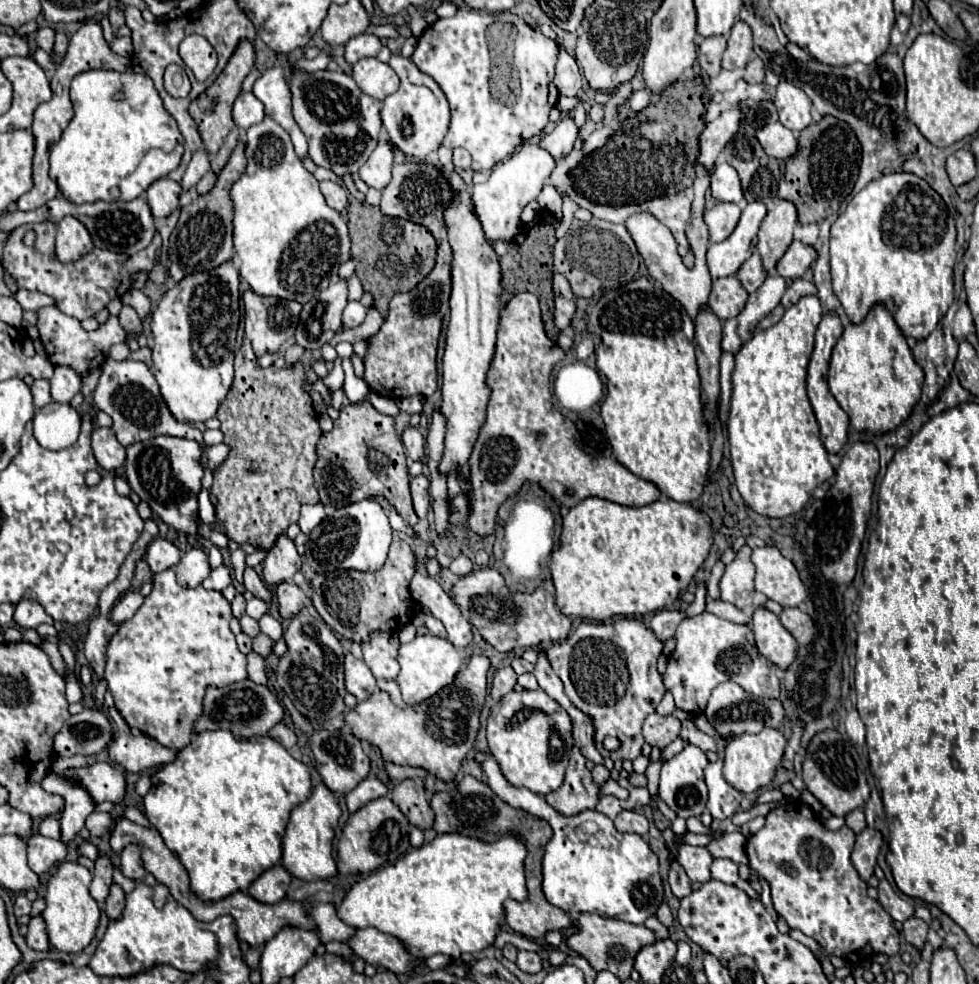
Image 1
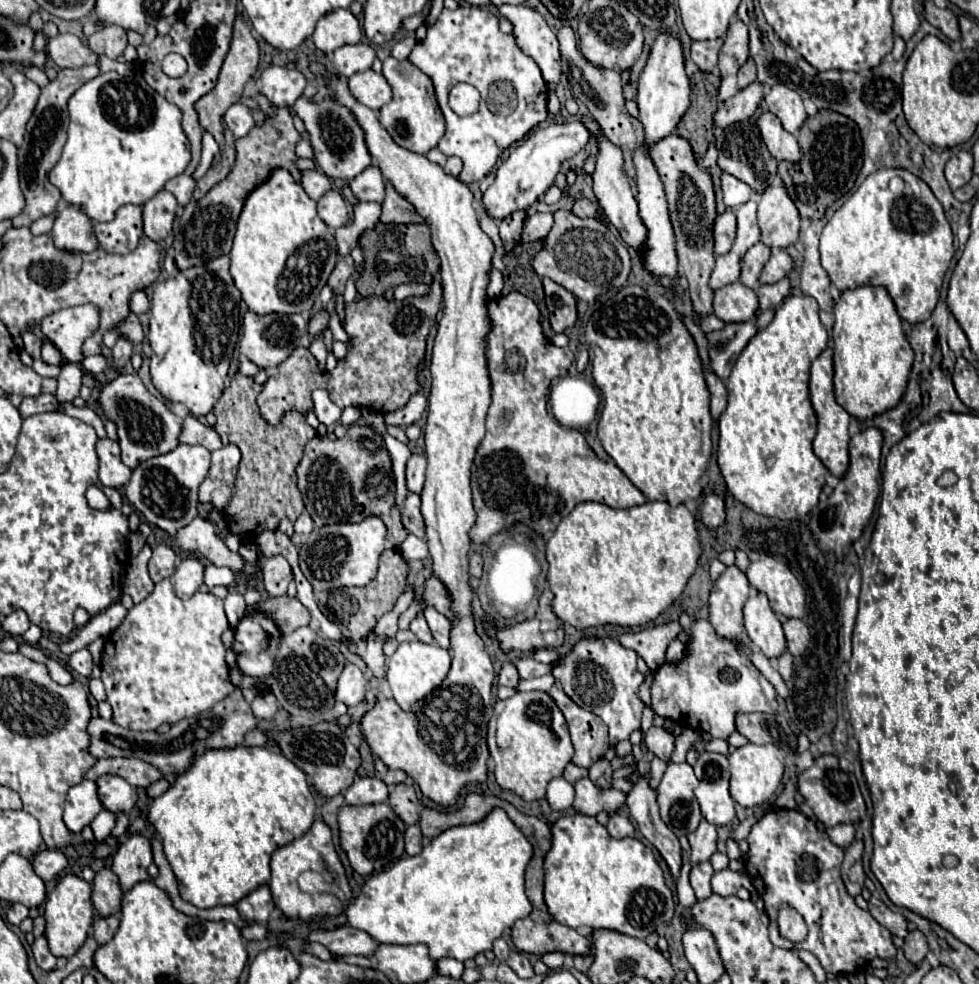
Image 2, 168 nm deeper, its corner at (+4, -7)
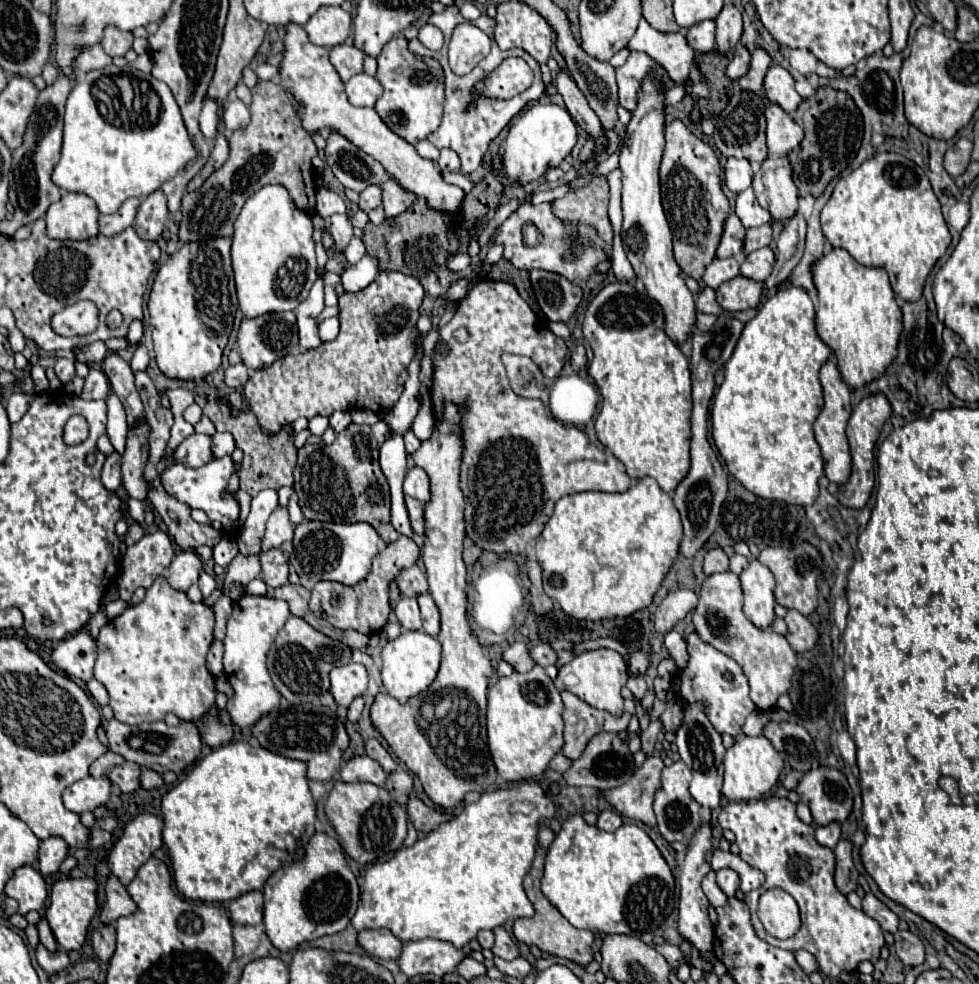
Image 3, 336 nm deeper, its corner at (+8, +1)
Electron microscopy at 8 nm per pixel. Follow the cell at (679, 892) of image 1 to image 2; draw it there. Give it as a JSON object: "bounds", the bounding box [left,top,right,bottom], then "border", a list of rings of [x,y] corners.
{"bounds":[627,774,681,878],"border":[[[643,774],[633,790],[627,794],[627,808],[639,824],[639,832],[659,850],[671,874],[677,878],[681,868],[681,846],[677,836],[661,822],[657,790],[651,788],[651,774]]]}

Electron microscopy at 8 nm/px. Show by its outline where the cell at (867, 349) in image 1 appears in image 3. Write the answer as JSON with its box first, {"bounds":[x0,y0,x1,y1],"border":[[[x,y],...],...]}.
{"bounds":[813,248,903,390],"border":[[[835,248],[813,264],[813,282],[819,292],[817,332],[833,350],[843,382],[857,390],[881,378],[885,366],[897,354],[903,322],[887,272],[883,268],[865,268],[847,250]]]}

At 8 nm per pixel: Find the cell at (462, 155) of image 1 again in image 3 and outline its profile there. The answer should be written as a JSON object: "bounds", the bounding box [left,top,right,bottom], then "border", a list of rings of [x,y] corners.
{"bounds":[437,148,459,172],"border":[[[443,148],[443,150],[441,150],[441,156],[439,156],[439,160],[437,160],[437,164],[439,164],[441,170],[457,172],[457,170],[459,170],[459,156],[457,156],[453,150]]]}

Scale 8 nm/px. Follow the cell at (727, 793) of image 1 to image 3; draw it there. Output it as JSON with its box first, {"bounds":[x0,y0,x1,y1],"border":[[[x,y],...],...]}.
{"bounds":[675,704,725,810],"border":[[[693,704],[689,710],[685,710],[683,722],[675,734],[675,744],[681,760],[689,766],[693,772],[693,780],[689,786],[691,796],[707,810],[719,808],[721,804],[721,786],[723,786],[723,756],[725,748],[721,744],[721,736],[715,732],[715,728],[709,724],[709,720],[703,714],[701,704]]]}

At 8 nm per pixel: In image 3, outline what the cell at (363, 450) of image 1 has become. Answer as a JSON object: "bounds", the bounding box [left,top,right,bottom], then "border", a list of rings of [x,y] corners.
{"bounds":[293,422,399,544],"border":[[[385,422],[383,430],[379,424],[351,424],[337,434],[337,440],[333,444],[323,446],[321,452],[317,452],[317,444],[305,444],[299,448],[297,466],[293,470],[293,488],[299,496],[299,506],[307,520],[339,524],[367,522],[381,534],[387,544],[399,538],[389,516],[389,484],[385,482],[385,474],[381,474],[381,466],[377,462],[379,446],[385,442],[387,430],[389,426]]]}

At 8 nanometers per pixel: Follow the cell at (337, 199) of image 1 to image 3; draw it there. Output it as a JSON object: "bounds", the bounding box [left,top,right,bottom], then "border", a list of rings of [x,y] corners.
{"bounds":[315,188,347,218],"border":[[[321,188],[317,192],[317,206],[315,206],[317,216],[331,218],[333,214],[345,214],[345,212],[347,212],[347,206],[339,194],[335,194],[329,188]]]}

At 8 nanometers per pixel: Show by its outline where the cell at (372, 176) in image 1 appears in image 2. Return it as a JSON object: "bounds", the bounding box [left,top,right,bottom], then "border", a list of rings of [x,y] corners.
{"bounds":[349,166,385,202],"border":[[[369,166],[365,172],[353,178],[349,186],[361,202],[383,202],[385,198],[385,188],[383,188],[385,180],[381,172],[377,170],[377,166]]]}

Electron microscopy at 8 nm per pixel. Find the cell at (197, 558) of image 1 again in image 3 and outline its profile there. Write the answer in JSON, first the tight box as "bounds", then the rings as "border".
{"bounds":[165,550,201,592],"border":[[[187,550],[187,552],[179,552],[173,558],[171,566],[165,570],[165,578],[167,578],[167,582],[169,582],[171,588],[187,592],[189,586],[193,582],[197,582],[199,572],[201,572],[201,560],[199,560],[199,556],[193,550]]]}

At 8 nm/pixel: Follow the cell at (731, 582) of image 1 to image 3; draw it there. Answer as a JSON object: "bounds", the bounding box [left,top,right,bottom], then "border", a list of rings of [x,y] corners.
{"bounds":[693,572,797,710],"border":[[[719,572],[705,578],[699,592],[699,604],[693,612],[693,624],[701,640],[713,644],[717,650],[725,652],[739,666],[743,666],[749,686],[751,700],[759,710],[771,710],[777,704],[777,698],[791,688],[791,676],[797,666],[797,656],[787,644],[785,636],[777,632],[755,628],[741,610],[741,582],[733,572]]]}

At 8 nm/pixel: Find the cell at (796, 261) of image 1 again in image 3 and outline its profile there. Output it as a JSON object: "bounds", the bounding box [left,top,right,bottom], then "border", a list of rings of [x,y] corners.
{"bounds":[741,246,775,282],"border":[[[767,246],[745,256],[745,262],[741,264],[741,274],[755,282],[763,282],[771,274],[773,264],[775,264],[775,256],[773,250]]]}

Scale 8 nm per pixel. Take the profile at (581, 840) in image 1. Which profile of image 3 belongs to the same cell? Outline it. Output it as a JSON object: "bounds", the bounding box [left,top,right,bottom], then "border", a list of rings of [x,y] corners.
{"bounds":[541,814,675,936],"border":[[[581,814],[569,816],[549,846],[545,858],[545,874],[541,880],[545,898],[575,926],[603,934],[631,934],[641,936],[655,932],[671,914],[675,900],[675,880],[669,864],[661,856],[653,840],[635,824],[623,824],[615,832],[599,830],[585,822]]]}

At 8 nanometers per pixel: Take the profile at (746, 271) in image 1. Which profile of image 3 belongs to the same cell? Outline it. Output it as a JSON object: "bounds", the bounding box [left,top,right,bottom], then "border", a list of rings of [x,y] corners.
{"bounds":[743,224,771,254],"border":[[[765,224],[765,226],[759,226],[759,228],[749,228],[747,236],[745,236],[743,252],[751,254],[751,252],[755,252],[763,246],[769,246],[769,242],[771,242],[771,224]]]}

